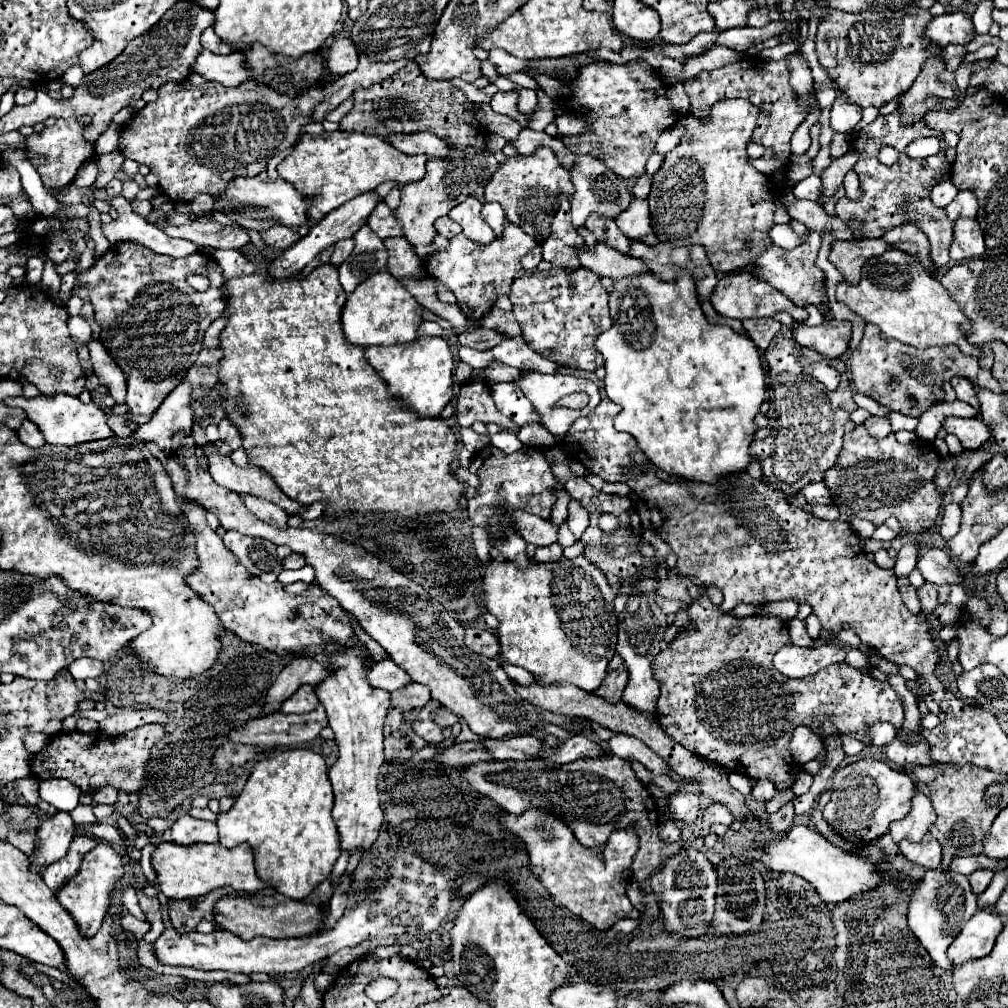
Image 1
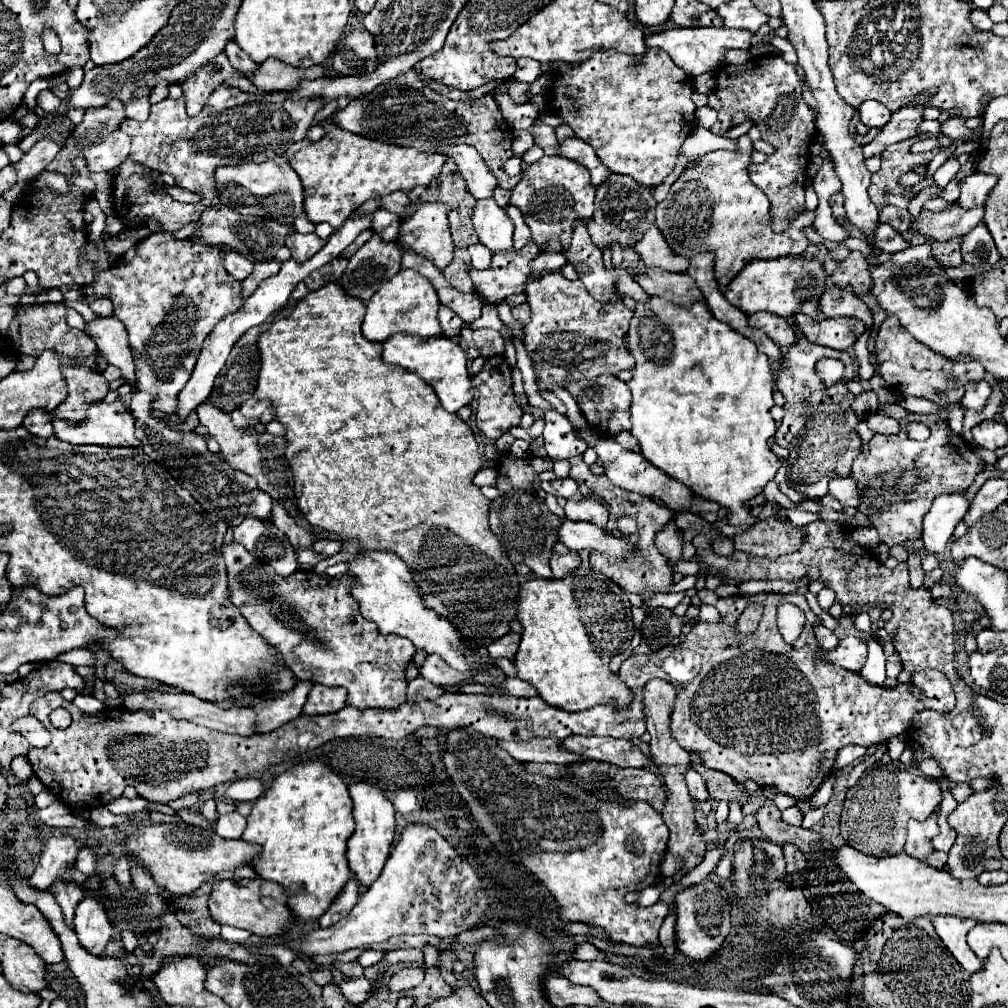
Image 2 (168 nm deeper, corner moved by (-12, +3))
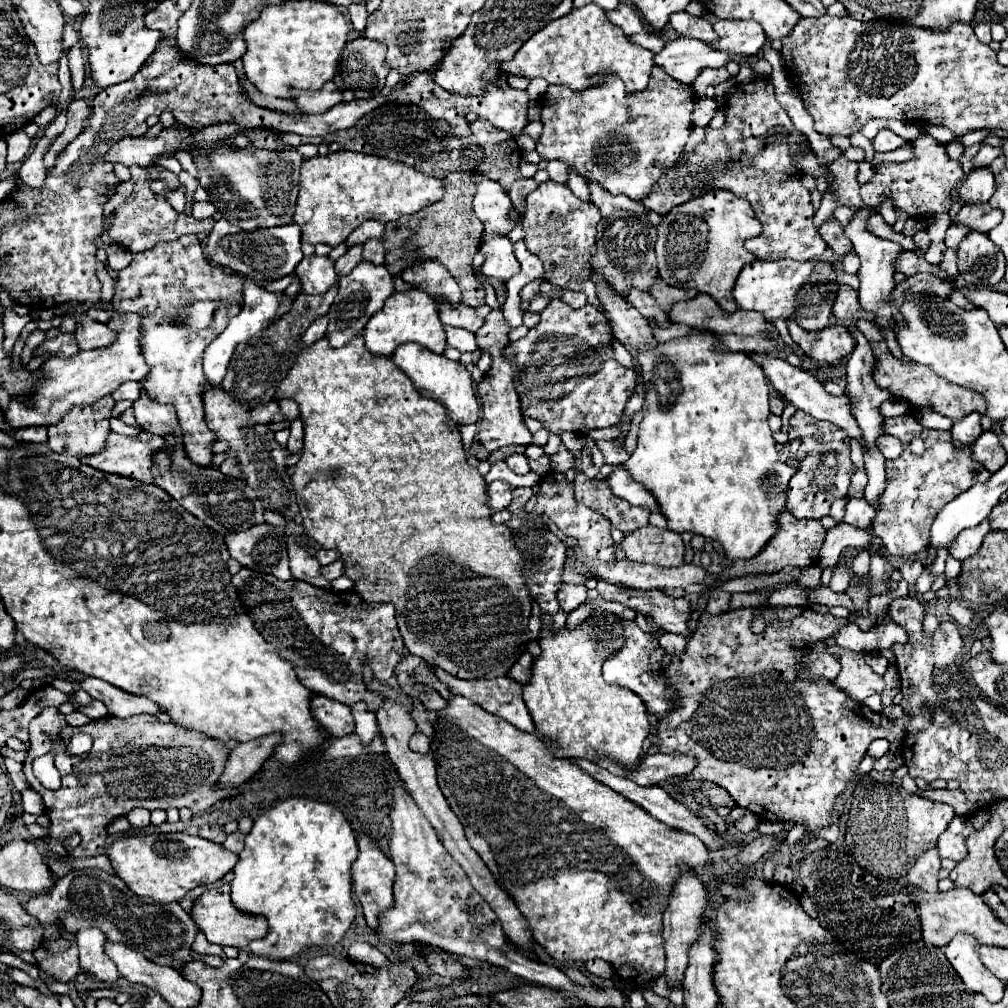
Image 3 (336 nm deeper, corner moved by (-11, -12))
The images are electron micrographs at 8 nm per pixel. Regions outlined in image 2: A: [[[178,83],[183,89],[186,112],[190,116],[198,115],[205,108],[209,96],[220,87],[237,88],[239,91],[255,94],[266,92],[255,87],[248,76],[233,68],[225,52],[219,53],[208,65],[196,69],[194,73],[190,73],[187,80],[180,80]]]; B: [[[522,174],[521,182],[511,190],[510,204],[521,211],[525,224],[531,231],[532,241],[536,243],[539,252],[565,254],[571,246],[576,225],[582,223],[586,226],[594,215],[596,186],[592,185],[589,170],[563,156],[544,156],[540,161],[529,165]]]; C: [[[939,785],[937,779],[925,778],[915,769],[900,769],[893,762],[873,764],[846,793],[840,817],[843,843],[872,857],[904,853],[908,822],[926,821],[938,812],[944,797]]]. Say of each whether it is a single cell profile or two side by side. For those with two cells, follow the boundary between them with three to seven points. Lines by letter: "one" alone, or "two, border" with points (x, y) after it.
A: one
B: one
C: one

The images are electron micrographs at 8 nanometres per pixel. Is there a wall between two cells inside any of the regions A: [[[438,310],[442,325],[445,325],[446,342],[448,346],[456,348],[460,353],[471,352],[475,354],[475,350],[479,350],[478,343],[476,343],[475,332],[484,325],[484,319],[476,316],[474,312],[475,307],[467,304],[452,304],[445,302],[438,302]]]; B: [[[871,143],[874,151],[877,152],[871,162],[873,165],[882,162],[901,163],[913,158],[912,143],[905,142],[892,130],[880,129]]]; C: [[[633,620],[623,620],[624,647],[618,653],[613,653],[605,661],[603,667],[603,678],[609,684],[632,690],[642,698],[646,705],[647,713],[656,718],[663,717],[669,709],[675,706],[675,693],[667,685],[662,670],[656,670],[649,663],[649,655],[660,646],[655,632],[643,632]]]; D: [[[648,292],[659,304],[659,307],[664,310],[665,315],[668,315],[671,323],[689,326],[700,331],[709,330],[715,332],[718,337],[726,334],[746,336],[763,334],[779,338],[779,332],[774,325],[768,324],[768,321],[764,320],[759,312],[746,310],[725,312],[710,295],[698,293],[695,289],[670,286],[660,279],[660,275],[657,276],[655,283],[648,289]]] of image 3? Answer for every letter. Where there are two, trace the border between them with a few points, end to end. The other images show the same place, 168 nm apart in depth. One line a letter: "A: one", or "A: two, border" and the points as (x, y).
A: two, border (445, 325), (461, 327), (474, 333)
B: two, border (905, 143), (894, 150), (877, 153)
C: one
D: two, border (699, 293), (691, 298), (675, 302), (669, 308), (668, 315)

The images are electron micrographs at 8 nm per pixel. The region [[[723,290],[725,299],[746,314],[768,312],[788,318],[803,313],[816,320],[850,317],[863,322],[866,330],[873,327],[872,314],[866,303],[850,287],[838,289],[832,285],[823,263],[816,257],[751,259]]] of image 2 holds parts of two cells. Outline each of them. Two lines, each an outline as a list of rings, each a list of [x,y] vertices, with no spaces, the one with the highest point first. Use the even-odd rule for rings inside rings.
[[[786,256],[777,259],[751,259],[733,277],[724,297],[746,314],[768,312],[788,318],[803,313],[811,319],[824,319],[820,299],[828,285],[829,277],[820,258]]]
[[[829,281],[820,299],[820,309],[825,318],[850,317],[859,319],[865,324],[866,330],[872,330],[873,319],[870,309],[858,295],[853,293],[850,287],[838,289]]]

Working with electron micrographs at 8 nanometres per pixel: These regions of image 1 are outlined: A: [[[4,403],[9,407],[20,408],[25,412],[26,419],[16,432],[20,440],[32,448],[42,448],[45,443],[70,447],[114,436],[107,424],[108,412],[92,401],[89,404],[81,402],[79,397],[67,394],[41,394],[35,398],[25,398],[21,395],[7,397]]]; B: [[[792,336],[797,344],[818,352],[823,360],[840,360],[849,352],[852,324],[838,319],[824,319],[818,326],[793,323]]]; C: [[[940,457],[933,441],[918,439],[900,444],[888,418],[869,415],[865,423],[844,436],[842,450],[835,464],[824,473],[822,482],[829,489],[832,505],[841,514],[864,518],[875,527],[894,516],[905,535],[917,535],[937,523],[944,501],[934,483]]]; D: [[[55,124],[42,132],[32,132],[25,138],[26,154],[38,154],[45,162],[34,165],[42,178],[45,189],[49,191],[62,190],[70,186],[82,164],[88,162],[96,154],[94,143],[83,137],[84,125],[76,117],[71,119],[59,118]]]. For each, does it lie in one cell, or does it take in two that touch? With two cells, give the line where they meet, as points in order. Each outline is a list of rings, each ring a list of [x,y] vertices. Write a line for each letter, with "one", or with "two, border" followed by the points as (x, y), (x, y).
A: two, border (26, 419), (30, 419), (36, 425), (46, 442)
B: one
C: two, border (862, 424), (876, 438), (885, 437), (891, 430)
D: one

